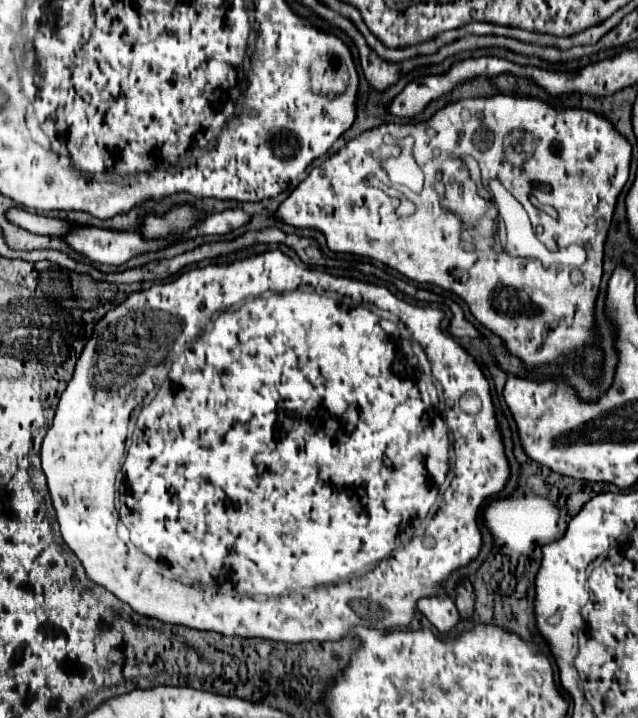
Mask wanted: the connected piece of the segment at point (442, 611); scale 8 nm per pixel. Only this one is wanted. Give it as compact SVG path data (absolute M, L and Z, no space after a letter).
M440 594L438 598L424 598L418 602L418 610L436 626L438 632L448 634L460 620L460 614L450 598Z

